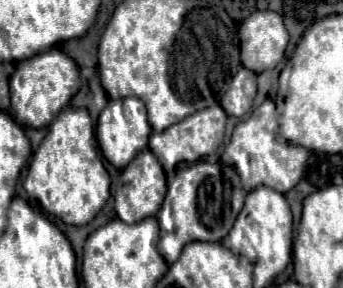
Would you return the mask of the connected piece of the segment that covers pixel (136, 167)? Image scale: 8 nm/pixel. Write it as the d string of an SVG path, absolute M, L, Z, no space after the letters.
M145 148L120 173L117 194L115 194L115 212L127 224L133 224L133 222L139 222L143 218L155 216L157 210L161 208L165 192L167 192L167 188L165 188L165 172L163 172L161 164L157 162L157 158L153 156L153 152L149 152Z

